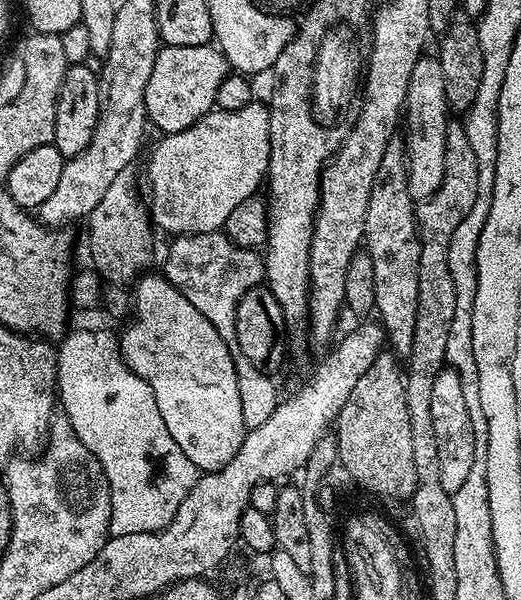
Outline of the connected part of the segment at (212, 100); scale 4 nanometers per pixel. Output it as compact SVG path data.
M164 46L154 62L150 82L146 82L146 110L151 127L161 128L161 133L181 132L198 122L216 108L218 86L230 74L230 65L219 47Z

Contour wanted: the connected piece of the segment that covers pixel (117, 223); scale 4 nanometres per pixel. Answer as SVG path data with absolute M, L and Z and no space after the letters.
M132 168L122 170L114 182L106 189L106 194L98 202L98 206L86 218L88 224L88 248L92 251L91 267L100 274L107 283L128 286L145 271L143 269L152 260L152 232L154 225L147 207L140 205L140 196L136 193L136 176Z

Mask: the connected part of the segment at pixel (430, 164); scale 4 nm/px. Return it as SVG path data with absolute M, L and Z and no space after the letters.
M425 54L410 74L410 86L406 101L408 133L402 136L408 153L408 185L413 200L428 200L442 186L442 174L446 174L446 134L450 123L450 109L446 102L446 78L442 78L442 66L435 55Z

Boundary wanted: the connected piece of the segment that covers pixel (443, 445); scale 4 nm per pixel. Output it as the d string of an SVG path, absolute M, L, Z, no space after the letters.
M451 366L443 368L438 378L434 378L430 416L434 418L434 436L438 438L442 486L446 486L446 490L453 493L470 479L470 470L474 470L478 452L476 452L476 424L472 421L474 410L466 402L466 390L459 372Z

